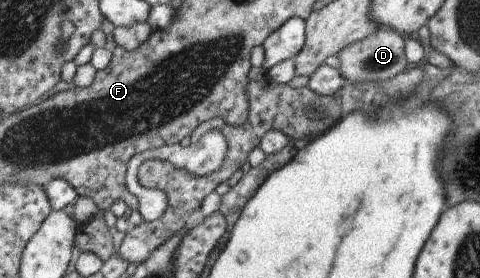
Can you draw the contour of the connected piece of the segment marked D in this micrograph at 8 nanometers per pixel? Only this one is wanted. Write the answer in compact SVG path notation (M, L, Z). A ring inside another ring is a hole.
M388 27L376 29L364 40L350 45L338 54L341 73L348 82L366 83L368 81L383 81L400 75L406 68L404 60L404 40L400 35Z

